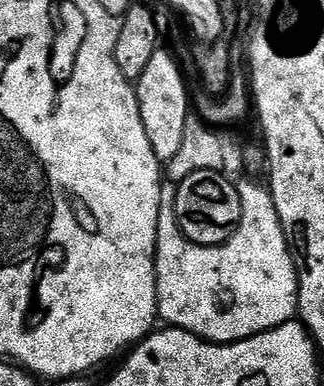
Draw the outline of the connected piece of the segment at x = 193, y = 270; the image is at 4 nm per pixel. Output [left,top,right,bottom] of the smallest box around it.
[156,180,300,344]

